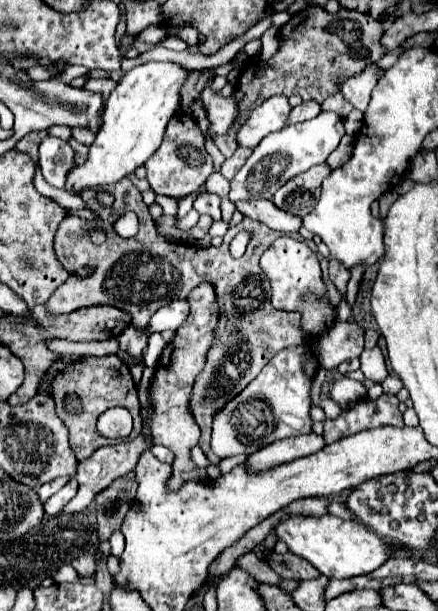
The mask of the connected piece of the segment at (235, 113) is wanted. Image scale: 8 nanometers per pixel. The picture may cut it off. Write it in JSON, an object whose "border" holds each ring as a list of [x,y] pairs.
{"border":[[[205,87],[201,93],[201,103],[209,121],[207,127],[207,137],[213,139],[217,135],[225,135],[233,123],[239,117],[239,99],[235,95],[235,91],[227,97],[221,95],[221,91]]]}

